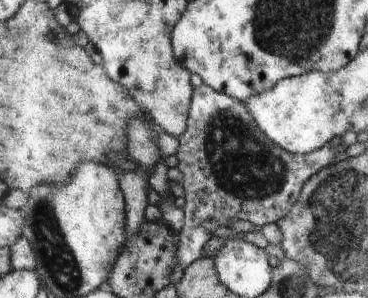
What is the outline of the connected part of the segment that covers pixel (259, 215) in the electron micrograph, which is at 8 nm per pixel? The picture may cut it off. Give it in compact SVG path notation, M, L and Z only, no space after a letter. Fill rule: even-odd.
M204 83L194 87L188 130L178 139L177 169L184 178L186 192L183 227L179 230L179 245L177 246L177 258L183 270L202 257L204 246L213 237L217 227L230 227L233 221L237 220L263 227L265 224L277 223L284 218L297 203L304 183L327 167L332 162L332 158L341 150L341 148L329 148L326 145L303 155L285 151L261 131L244 103L227 94L212 90Z

